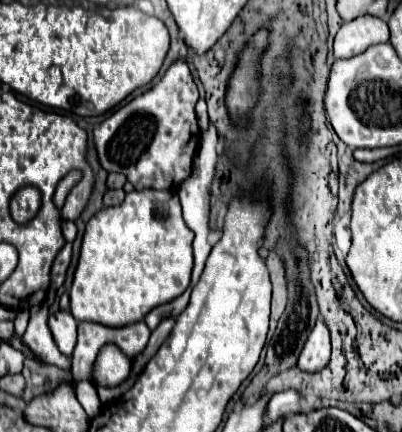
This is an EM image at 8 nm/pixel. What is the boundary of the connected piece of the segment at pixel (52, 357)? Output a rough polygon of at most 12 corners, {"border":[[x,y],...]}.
{"border":[[48,307],[30,309],[30,323],[20,337],[28,351],[46,363],[70,367],[46,329]]}

